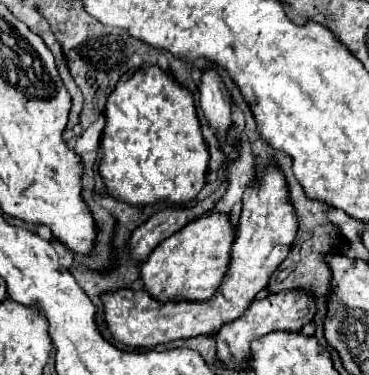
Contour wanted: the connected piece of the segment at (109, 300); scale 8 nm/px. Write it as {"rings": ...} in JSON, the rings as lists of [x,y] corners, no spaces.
{"rings":[[[270,165],[252,187],[244,193],[244,207],[236,241],[232,245],[232,261],[220,289],[208,301],[168,301],[160,303],[146,291],[118,289],[114,293],[102,293],[104,319],[112,337],[128,347],[152,349],[174,339],[188,339],[198,335],[212,335],[224,323],[234,321],[254,301],[256,293],[268,283],[272,271],[286,259],[290,245],[296,237],[296,215],[292,205],[286,201],[288,187],[282,173]]]}

